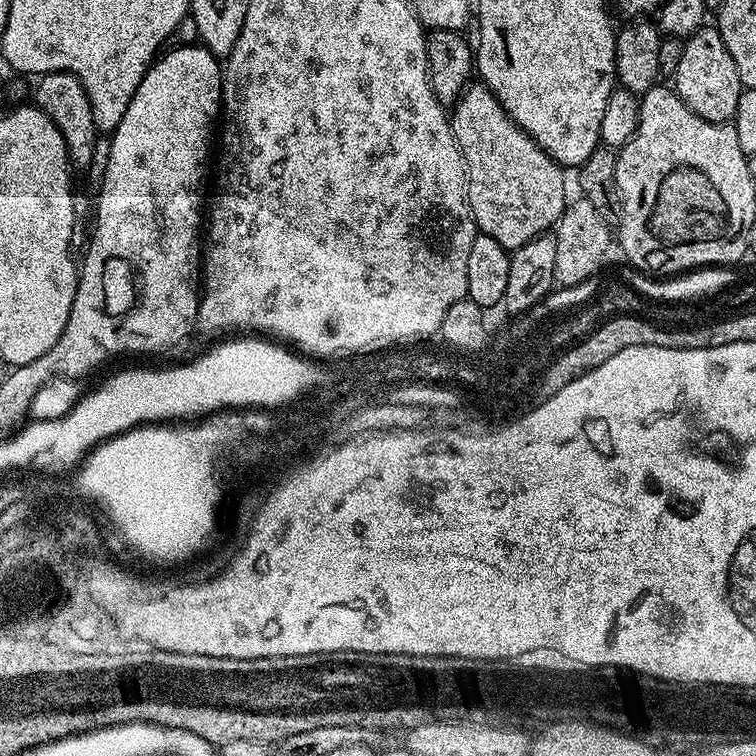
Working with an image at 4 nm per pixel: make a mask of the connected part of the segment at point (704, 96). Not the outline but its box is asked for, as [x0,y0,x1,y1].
[674,27,742,124]

